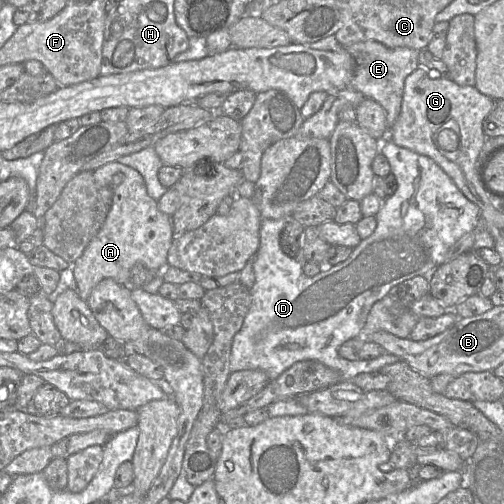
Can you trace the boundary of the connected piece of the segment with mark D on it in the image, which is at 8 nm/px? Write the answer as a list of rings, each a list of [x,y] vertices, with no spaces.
[[[389,138],[378,141],[378,152],[387,158],[398,188],[392,196],[383,200],[375,217],[377,225],[374,232],[362,239],[346,260],[333,266],[320,265],[320,272],[308,277],[303,272],[301,262],[287,256],[280,246],[280,234],[289,218],[262,220],[259,248],[253,262],[255,283],[250,289],[251,306],[241,329],[233,337],[231,373],[261,370],[267,374],[269,381],[273,381],[293,364],[313,360],[337,371],[342,380],[351,380],[361,373],[379,372],[384,366],[402,361],[388,353],[371,360],[350,361],[342,358],[338,349],[344,342],[363,336],[362,329],[372,306],[389,295],[393,287],[416,276],[424,276],[429,281],[432,271],[444,263],[450,247],[479,225],[480,209],[462,194],[431,158],[400,147]]]

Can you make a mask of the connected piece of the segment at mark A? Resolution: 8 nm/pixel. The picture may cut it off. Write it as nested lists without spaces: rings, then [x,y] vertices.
[[[113,161],[96,169],[94,179],[98,186],[111,188],[111,208],[99,233],[89,243],[83,254],[72,264],[77,284],[76,291],[85,302],[95,286],[105,278],[112,278],[120,284],[130,286],[131,269],[135,265],[142,265],[149,270],[160,273],[168,266],[168,252],[175,238],[171,217],[161,212],[158,201],[148,195],[145,181],[137,170]]]

